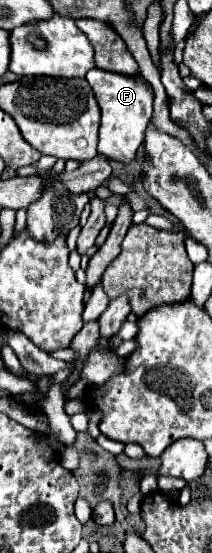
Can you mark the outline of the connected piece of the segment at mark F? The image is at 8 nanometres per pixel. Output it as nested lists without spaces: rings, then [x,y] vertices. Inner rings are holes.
[[[90,69],[86,73],[86,81],[90,83],[96,101],[102,111],[102,125],[100,125],[100,143],[98,153],[106,155],[108,159],[128,163],[134,159],[138,147],[144,141],[146,127],[152,117],[152,103],[154,103],[154,91],[150,83],[142,75],[122,75],[112,73],[104,69]]]

